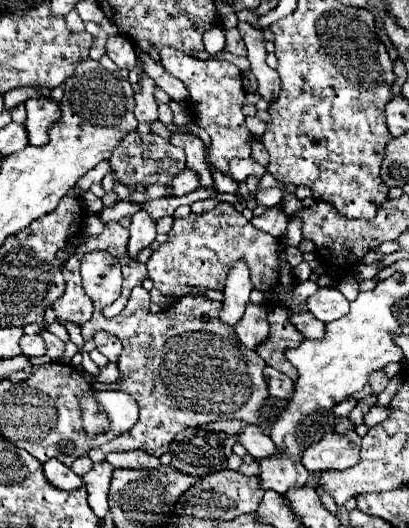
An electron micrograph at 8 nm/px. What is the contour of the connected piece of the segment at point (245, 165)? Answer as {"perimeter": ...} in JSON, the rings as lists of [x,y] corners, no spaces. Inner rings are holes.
{"perimeter":[[[246,158],[246,160],[232,160],[230,162],[230,176],[236,182],[244,182],[248,176],[262,176],[266,170],[254,160],[254,158]]]}

